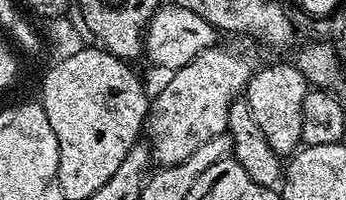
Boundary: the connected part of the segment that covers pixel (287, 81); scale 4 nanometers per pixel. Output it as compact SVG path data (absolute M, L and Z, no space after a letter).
M294 64L287 66L267 66L264 70L256 69L247 82L245 101L253 112L253 120L257 120L257 128L265 132L265 140L269 140L269 148L273 148L280 156L291 156L300 149L301 136L301 104L305 100L309 83L307 77Z

